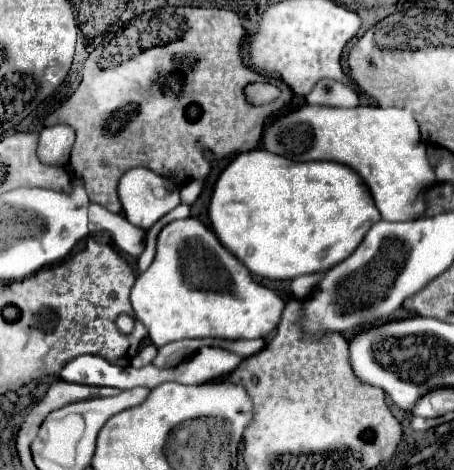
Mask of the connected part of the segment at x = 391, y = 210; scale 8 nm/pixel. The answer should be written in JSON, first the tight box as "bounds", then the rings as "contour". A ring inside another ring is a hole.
{"bounds":[260,105,436,221],"contour":[[[302,105],[264,125],[260,147],[292,161],[336,161],[354,169],[366,183],[378,211],[388,221],[416,219],[424,209],[422,191],[436,181],[420,143],[418,123],[404,109],[354,107],[336,109]]]}

